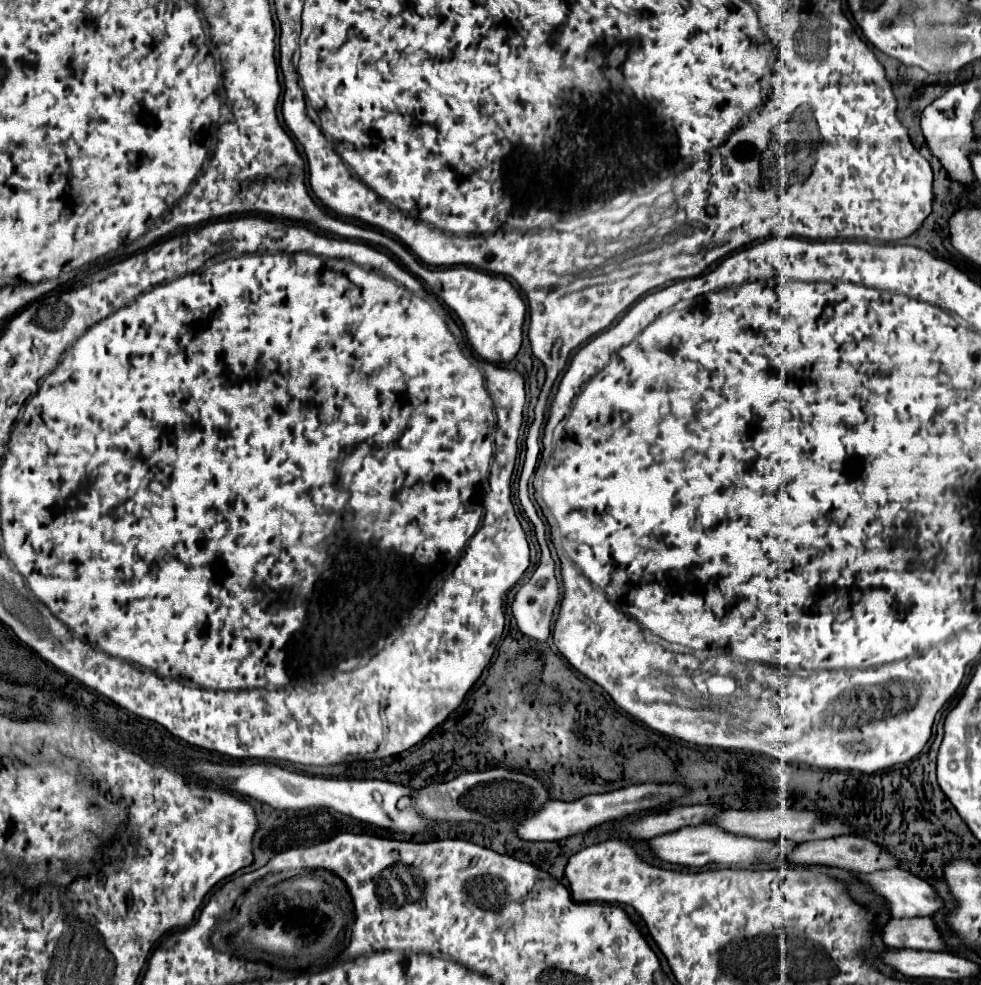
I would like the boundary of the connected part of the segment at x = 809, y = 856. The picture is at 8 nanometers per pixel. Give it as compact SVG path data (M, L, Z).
M836 836L828 840L812 840L812 842L802 842L800 846L794 848L792 854L786 858L788 864L792 866L836 866L836 868L846 868L854 872L874 872L874 870L884 870L884 868L894 868L898 862L894 856L890 856L884 848L878 844L856 838L856 836Z

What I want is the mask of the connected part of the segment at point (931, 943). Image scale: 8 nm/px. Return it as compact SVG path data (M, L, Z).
M926 916L916 918L890 918L880 930L882 942L890 948L916 948L916 950L944 950L944 940Z

